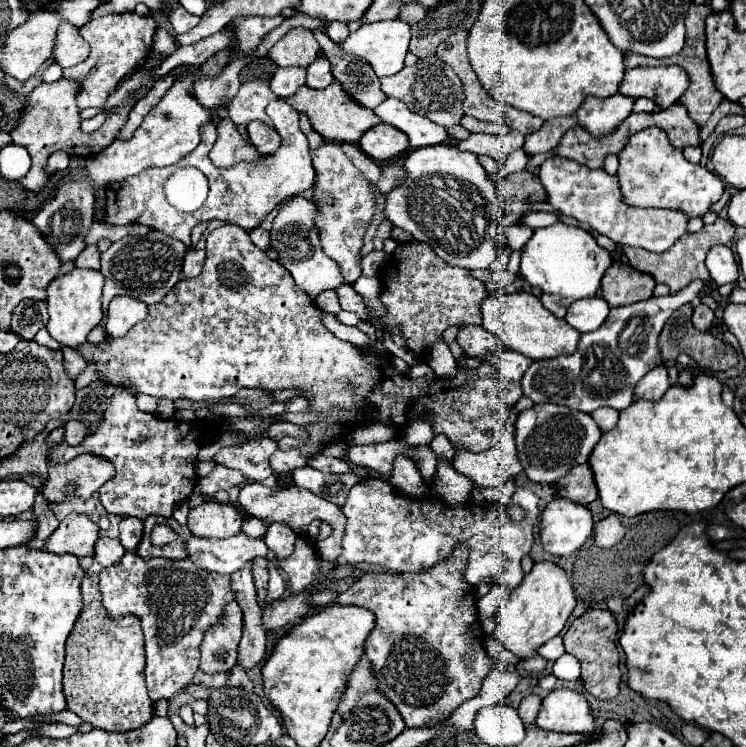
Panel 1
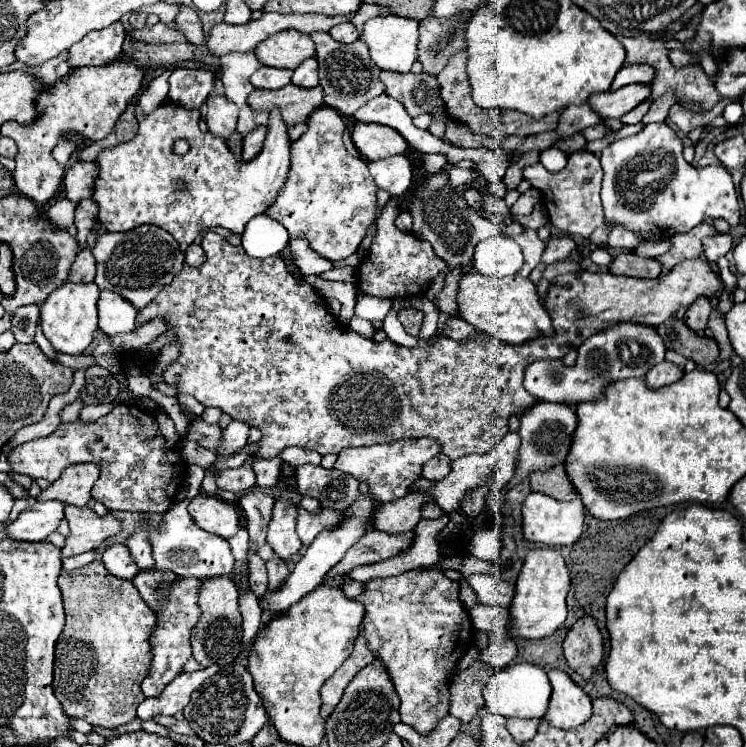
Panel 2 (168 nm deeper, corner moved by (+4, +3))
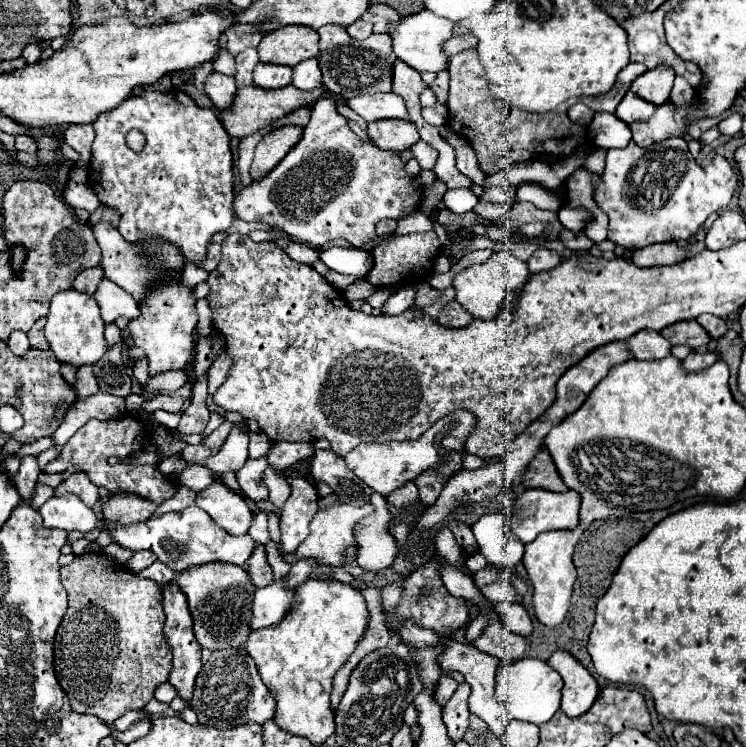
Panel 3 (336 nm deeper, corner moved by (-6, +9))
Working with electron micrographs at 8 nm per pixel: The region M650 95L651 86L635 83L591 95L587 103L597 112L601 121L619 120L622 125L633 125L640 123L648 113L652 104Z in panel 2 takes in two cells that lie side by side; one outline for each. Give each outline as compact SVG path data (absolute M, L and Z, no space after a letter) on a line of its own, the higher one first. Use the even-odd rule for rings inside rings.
M635 83L591 95L587 103L597 112L601 121L621 121L624 114L636 108L638 104L650 100L650 95L651 86Z
M647 100L645 102L638 104L636 108L630 110L630 112L627 112L627 114L624 114L624 116L622 116L621 119L622 125L623 124L633 125L640 123L640 121L642 121L645 114L648 113L648 109L650 109L651 104L652 101Z

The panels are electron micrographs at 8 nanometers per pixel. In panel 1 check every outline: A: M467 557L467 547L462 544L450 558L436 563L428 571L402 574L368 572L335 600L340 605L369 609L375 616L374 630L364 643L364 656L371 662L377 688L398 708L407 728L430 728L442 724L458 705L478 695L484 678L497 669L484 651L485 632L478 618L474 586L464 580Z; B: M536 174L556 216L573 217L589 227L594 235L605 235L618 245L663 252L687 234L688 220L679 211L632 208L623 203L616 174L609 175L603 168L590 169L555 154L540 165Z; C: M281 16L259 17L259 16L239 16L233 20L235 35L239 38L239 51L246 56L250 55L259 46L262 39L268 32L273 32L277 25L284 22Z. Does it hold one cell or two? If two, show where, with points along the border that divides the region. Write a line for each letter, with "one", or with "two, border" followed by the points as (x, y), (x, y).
A: one
B: one
C: one

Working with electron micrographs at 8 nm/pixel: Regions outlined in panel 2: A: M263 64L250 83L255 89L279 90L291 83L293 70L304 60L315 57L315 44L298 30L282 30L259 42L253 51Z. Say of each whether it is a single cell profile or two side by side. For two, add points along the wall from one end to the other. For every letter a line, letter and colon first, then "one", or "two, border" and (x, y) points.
A: two, border (263, 66), (271, 65), (292, 70)

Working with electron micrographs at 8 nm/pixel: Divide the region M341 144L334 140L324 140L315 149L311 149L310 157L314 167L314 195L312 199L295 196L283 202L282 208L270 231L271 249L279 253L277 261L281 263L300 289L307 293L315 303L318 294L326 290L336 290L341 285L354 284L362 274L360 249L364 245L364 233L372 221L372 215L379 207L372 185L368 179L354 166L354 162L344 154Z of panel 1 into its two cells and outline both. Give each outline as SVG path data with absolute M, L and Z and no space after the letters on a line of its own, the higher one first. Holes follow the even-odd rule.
M324 140L318 147L311 149L310 157L315 173L311 201L314 201L317 208L314 225L324 253L338 263L347 284L354 284L363 275L360 267L360 249L364 245L362 239L379 203L372 191L373 183L354 166L354 162L342 152L340 146L338 141Z
M295 196L284 201L277 214L270 231L271 249L279 253L277 261L290 271L296 285L307 293L309 299L315 303L319 293L336 290L347 284L338 263L326 256L320 244L319 234L314 225L314 217L317 215L314 201Z

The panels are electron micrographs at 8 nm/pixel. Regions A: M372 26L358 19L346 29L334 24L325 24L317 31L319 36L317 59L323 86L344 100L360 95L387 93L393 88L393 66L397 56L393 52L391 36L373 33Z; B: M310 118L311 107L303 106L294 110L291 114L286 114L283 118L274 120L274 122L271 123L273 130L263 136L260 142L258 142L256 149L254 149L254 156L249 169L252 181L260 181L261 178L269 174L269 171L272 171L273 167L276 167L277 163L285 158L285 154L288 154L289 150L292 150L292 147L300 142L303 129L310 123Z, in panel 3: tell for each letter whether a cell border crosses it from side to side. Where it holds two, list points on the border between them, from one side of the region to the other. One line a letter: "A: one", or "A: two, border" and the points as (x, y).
A: two, border (345, 29), (355, 39), (364, 39), (370, 33), (373, 33)
B: two, border (273, 129), (288, 124), (295, 124), (302, 129)

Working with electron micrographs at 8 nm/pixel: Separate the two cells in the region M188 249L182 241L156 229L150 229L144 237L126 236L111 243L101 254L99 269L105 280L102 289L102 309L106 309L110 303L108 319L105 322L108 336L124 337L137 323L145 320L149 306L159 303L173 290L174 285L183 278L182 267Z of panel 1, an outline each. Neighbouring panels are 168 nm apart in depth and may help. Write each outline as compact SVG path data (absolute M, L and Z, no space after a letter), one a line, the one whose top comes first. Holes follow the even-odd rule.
M150 229L144 237L126 236L112 242L101 254L99 271L105 280L102 289L102 309L108 307L113 297L128 296L147 306L159 303L183 278L182 267L188 246L160 230Z
M128 296L113 297L109 305L105 330L114 338L124 337L137 323L145 320L149 312L149 306Z

